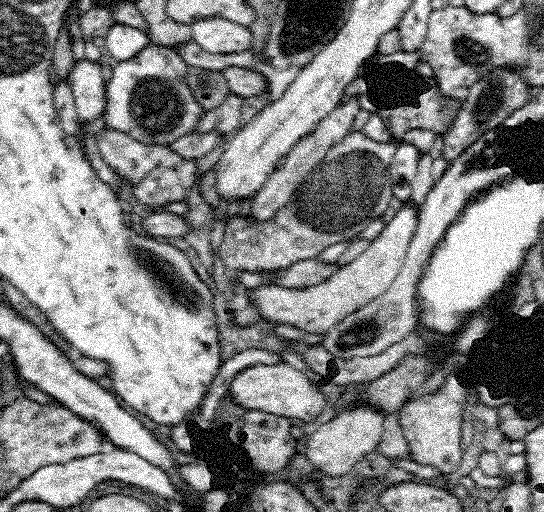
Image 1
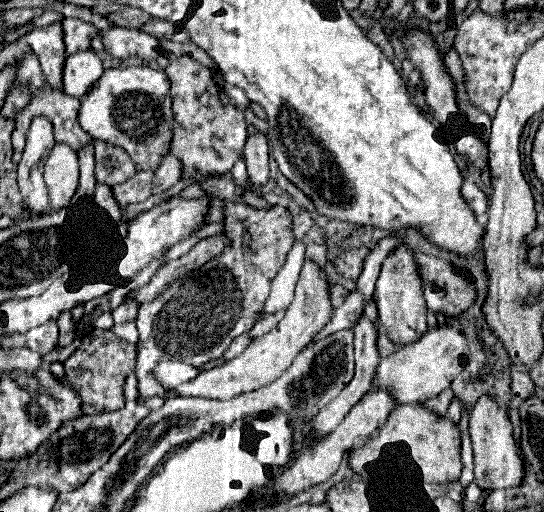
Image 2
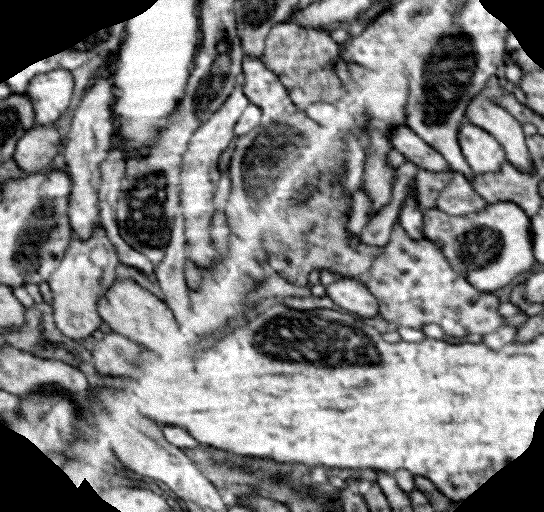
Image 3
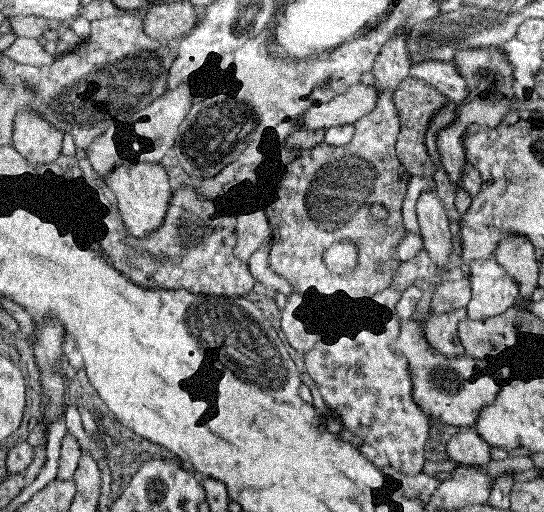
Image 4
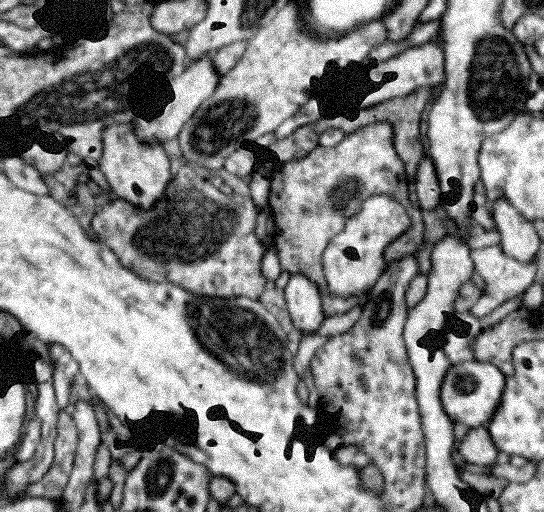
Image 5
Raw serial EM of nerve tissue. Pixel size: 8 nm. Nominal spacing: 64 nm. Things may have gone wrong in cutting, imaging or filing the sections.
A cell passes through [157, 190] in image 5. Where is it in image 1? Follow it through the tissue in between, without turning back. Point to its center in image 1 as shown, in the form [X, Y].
[279, 388]

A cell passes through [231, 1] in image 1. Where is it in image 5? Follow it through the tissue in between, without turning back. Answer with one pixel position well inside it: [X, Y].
[520, 241]

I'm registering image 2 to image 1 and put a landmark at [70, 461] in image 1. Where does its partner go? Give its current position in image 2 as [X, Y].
[507, 92]

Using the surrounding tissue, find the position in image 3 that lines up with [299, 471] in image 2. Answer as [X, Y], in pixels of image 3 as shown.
[93, 134]

